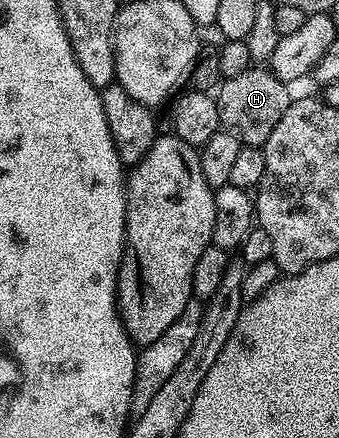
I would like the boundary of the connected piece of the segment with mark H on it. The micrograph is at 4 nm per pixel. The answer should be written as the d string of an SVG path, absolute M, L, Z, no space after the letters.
M252 65L237 77L223 79L218 84L215 104L219 110L219 125L222 130L233 133L245 147L262 147L263 142L273 133L277 121L293 101L292 88L282 83L271 70L263 65Z

